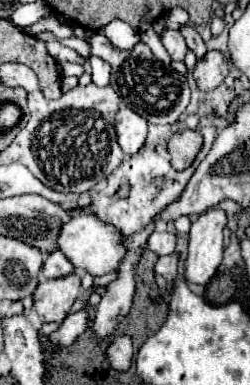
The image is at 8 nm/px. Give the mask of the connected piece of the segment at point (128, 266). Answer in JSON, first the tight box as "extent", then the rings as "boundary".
{"extent":[93,225,153,339],"boundary":[[[149,225],[141,233],[135,233],[133,237],[125,239],[127,255],[119,265],[119,277],[107,287],[107,293],[103,295],[103,299],[97,307],[97,313],[95,313],[93,331],[99,339],[109,337],[115,331],[115,327],[125,319],[125,315],[129,313],[133,291],[135,291],[135,279],[133,279],[135,265],[141,257],[141,251],[147,249],[147,237],[151,231],[153,231],[153,225]]]}

